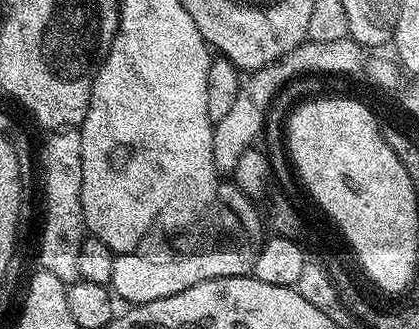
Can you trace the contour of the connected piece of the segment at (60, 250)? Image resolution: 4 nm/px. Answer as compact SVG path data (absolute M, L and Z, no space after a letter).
M78 127L50 133L43 144L43 237L39 240L42 271L57 274L64 282L79 279L77 250L85 239L81 206L81 134Z

